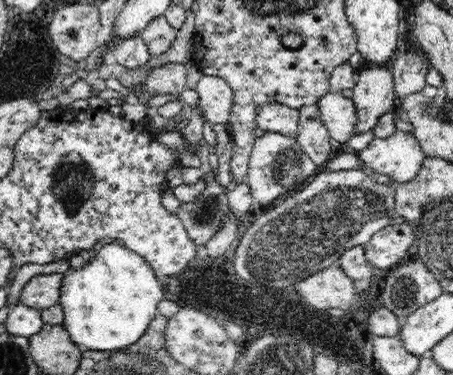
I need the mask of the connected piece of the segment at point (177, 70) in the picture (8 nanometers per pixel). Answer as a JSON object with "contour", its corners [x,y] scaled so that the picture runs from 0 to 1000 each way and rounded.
{"contour":[[[375,165],[349,181],[336,181],[320,208],[322,232],[336,259],[362,251],[397,256],[417,237],[411,221],[415,187],[408,171]]]}

